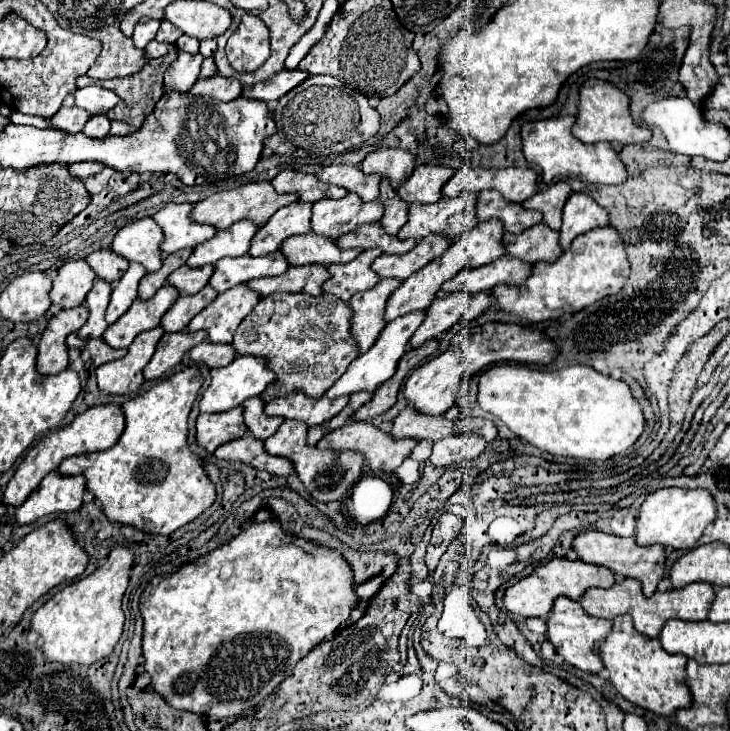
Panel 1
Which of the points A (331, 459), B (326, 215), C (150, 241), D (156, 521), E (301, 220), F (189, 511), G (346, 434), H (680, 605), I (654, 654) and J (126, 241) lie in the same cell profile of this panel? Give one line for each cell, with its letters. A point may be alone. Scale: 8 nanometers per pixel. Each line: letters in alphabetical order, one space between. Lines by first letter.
A
B
C J
D F
E
G
H
I

